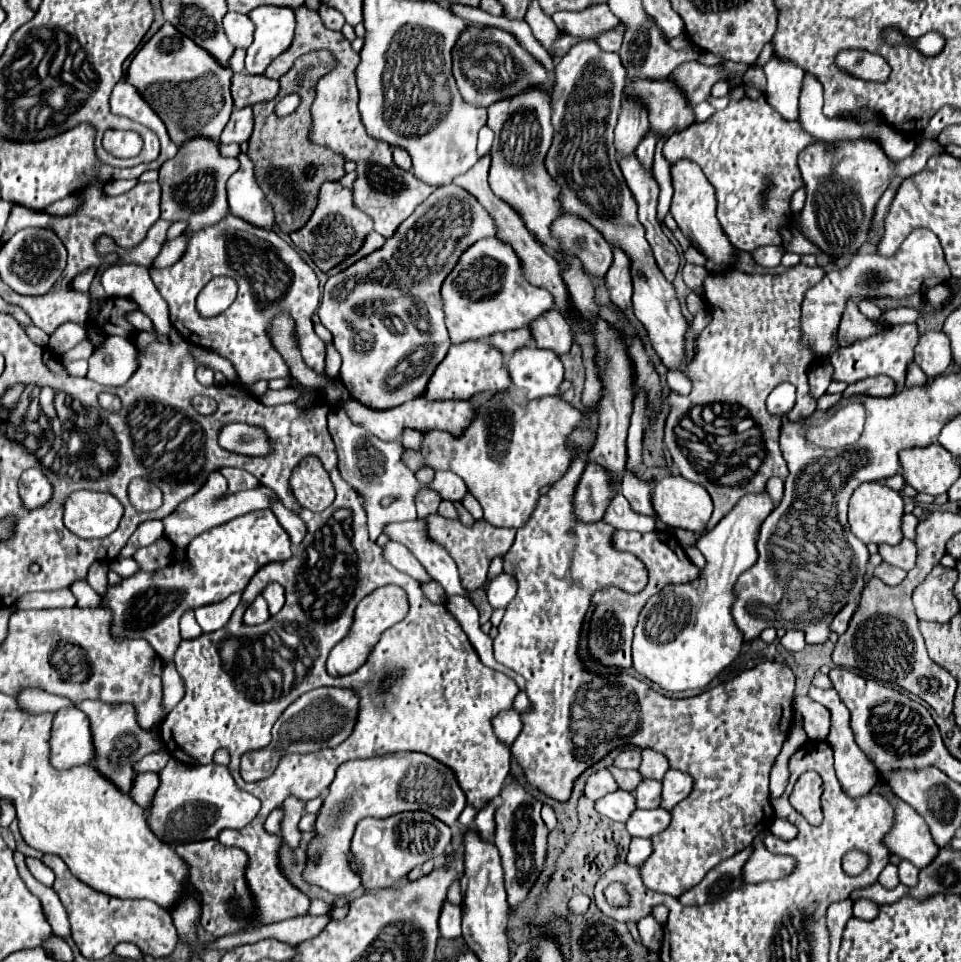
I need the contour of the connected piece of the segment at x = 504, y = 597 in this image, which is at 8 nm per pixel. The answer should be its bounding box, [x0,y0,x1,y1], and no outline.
[485,573,517,609]

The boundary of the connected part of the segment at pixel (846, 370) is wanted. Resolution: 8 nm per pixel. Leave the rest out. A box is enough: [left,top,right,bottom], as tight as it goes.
[831,325,919,391]

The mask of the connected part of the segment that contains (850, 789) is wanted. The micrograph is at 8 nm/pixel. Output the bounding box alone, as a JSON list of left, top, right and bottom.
[809,687,879,797]

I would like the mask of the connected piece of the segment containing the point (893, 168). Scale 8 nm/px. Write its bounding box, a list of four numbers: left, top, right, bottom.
[797,137,945,259]

